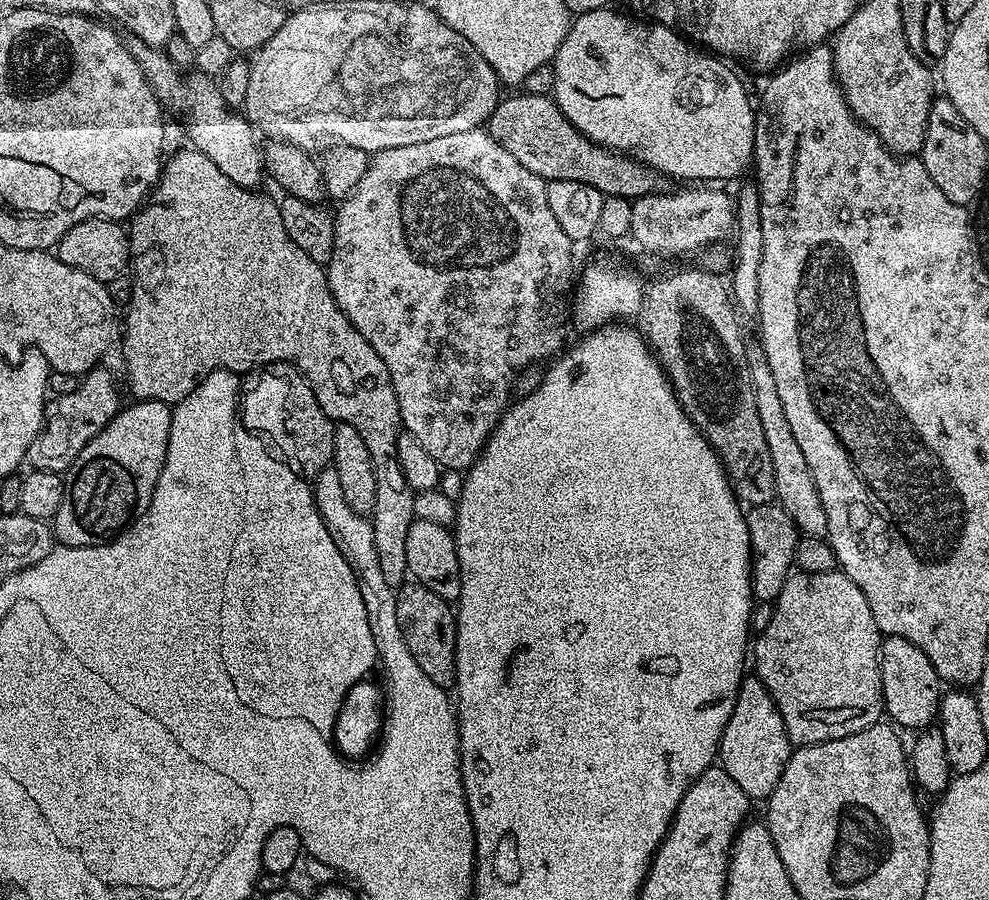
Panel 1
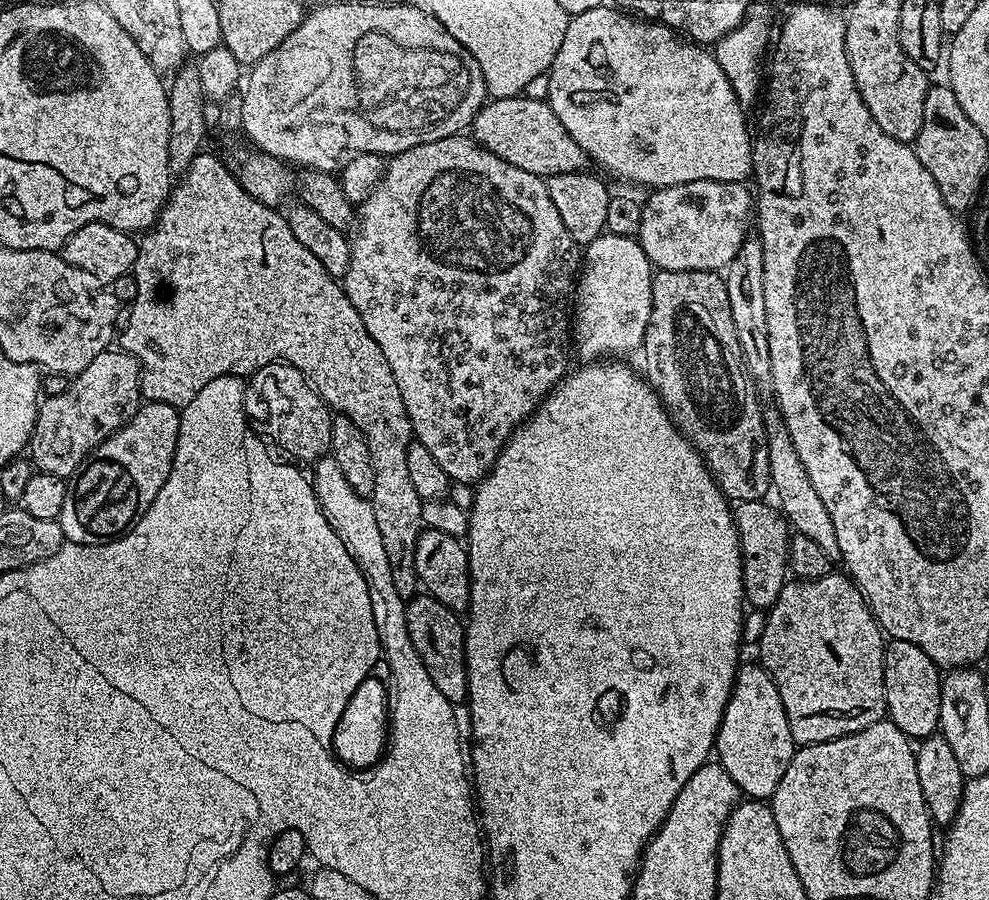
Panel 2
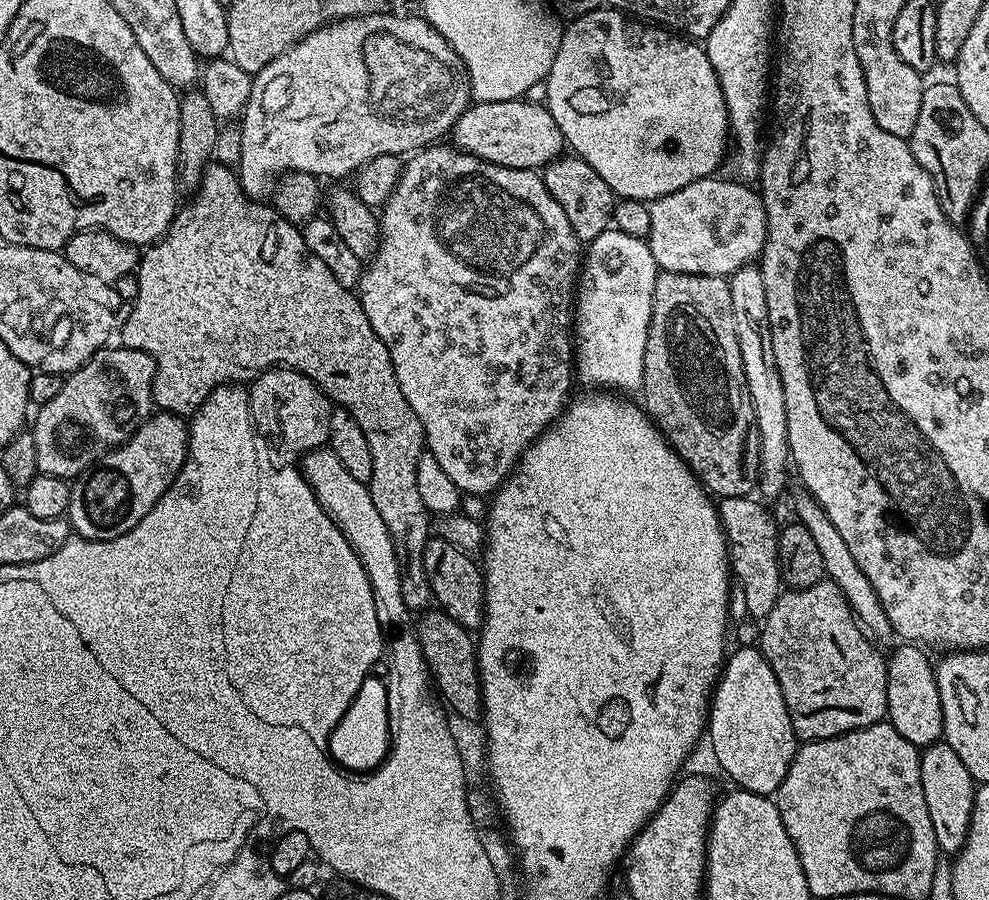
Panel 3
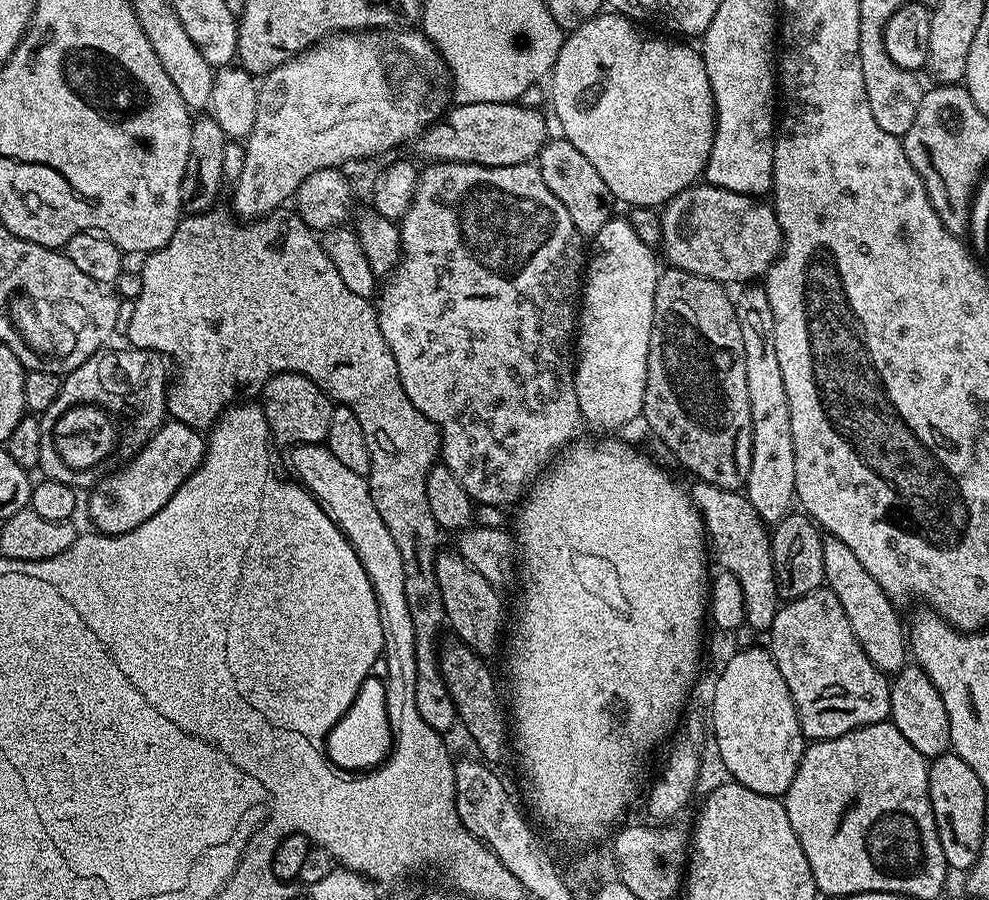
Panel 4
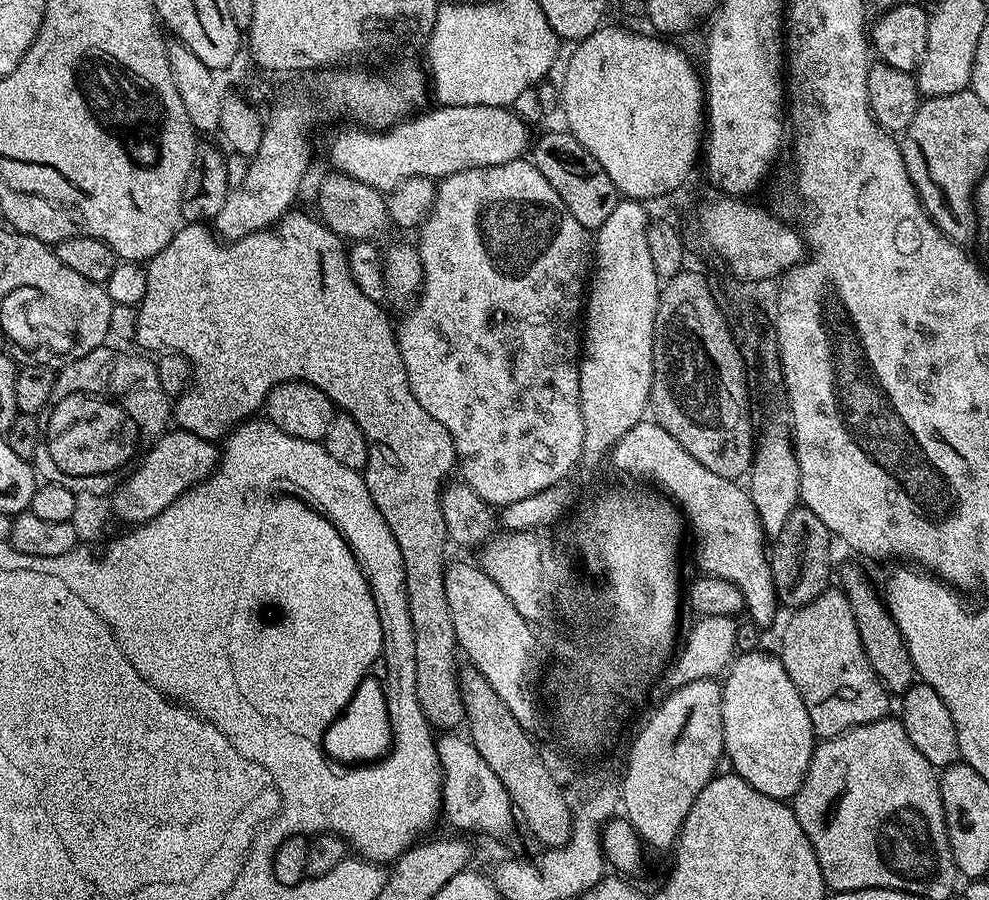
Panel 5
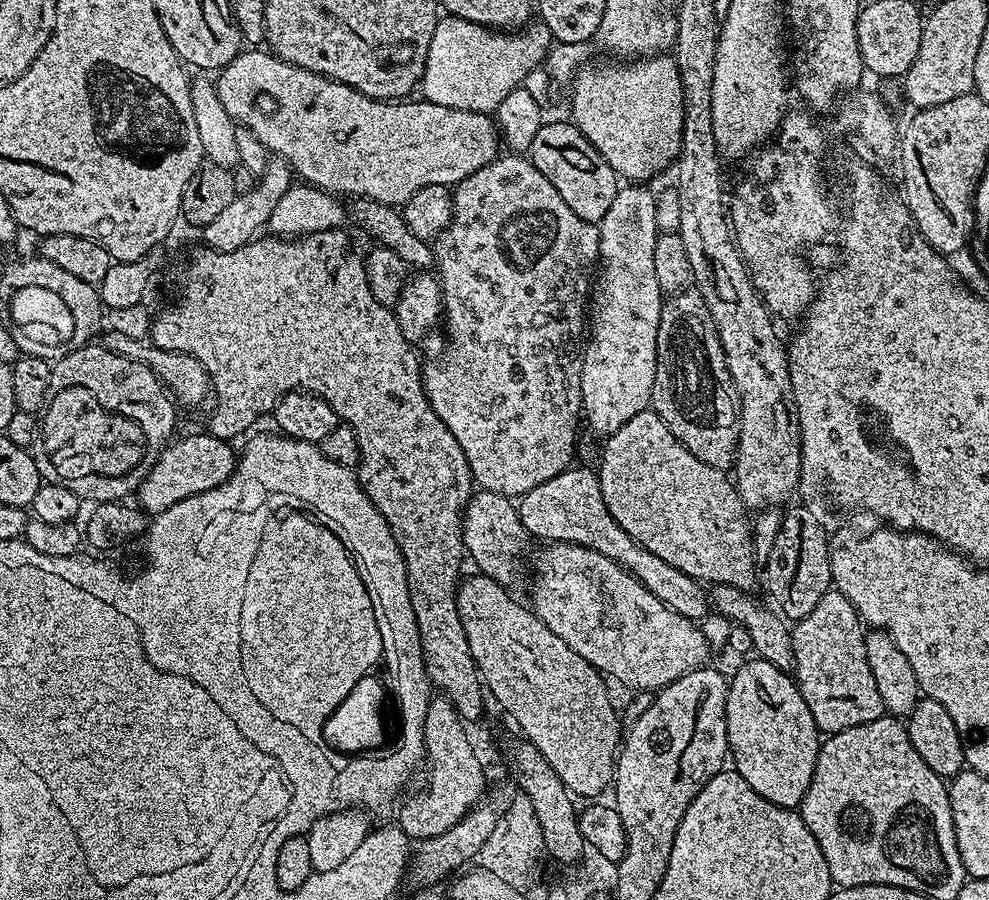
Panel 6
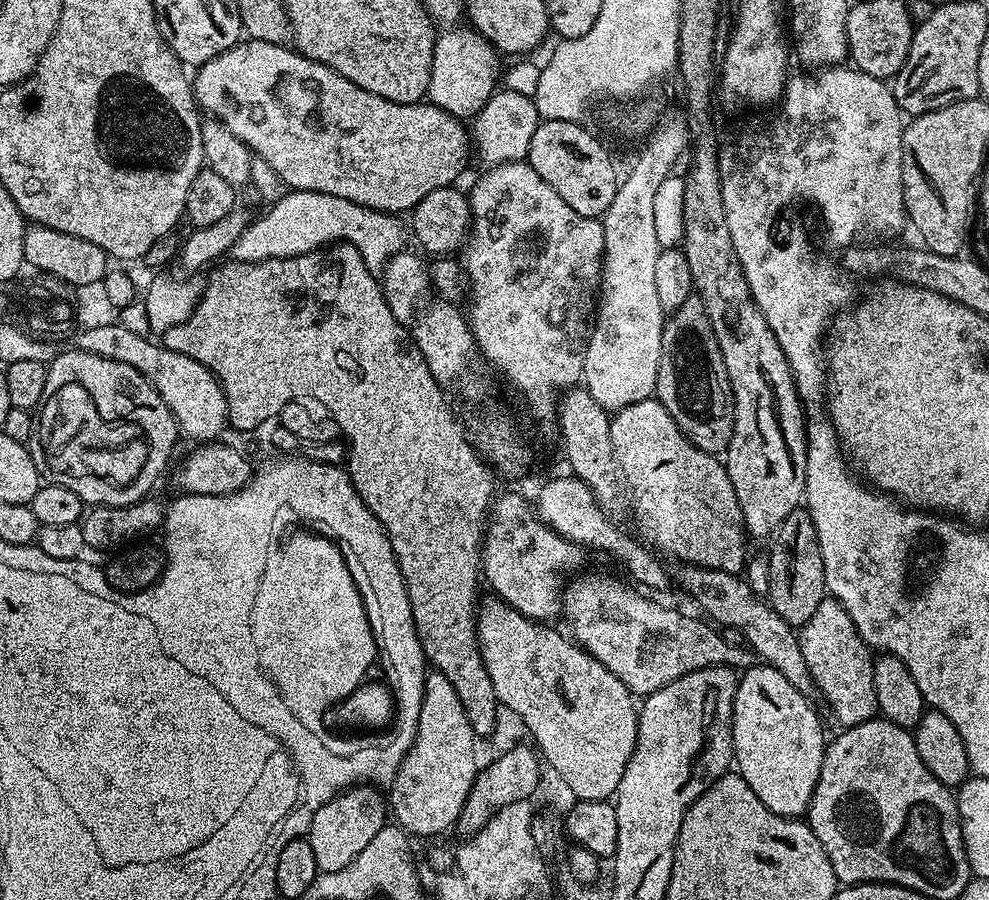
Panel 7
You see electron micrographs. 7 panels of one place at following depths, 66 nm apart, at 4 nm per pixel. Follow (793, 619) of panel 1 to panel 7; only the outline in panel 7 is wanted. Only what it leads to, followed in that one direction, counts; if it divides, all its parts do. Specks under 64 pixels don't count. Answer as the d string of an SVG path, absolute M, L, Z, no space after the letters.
M825 598L799 629L798 635L802 658L806 658L816 691L821 697L824 695L833 718L840 726L861 724L873 719L878 712L874 690L874 656L842 605L834 599Z

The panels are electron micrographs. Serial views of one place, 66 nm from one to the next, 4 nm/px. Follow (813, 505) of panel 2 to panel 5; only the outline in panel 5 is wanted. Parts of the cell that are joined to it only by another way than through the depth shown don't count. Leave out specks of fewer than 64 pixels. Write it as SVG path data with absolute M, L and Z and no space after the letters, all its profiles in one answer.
M852 566L846 567L840 574L838 574L838 580L840 576L839 585L844 596L850 602L851 612L854 614L855 625L858 626L859 638L862 639L863 649L866 650L867 661L870 662L871 669L883 682L885 688L893 695L901 695L910 689L915 681L915 668L913 666L913 660L909 656L909 651L906 650L904 639L901 638L901 632L898 630L896 623L892 616L888 612L887 605L884 603L881 595L876 592L873 586L865 580L863 574Z

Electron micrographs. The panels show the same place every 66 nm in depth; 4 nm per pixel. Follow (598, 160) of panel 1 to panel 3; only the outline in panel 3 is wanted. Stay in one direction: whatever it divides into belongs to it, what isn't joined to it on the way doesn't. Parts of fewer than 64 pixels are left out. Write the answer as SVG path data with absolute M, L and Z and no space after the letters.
M527 98L507 100L506 102L473 103L458 118L450 133L450 140L462 152L482 158L486 162L494 162L507 168L543 169L545 164L552 163L565 151L564 135L558 130L558 122L548 112L544 104L532 104Z

